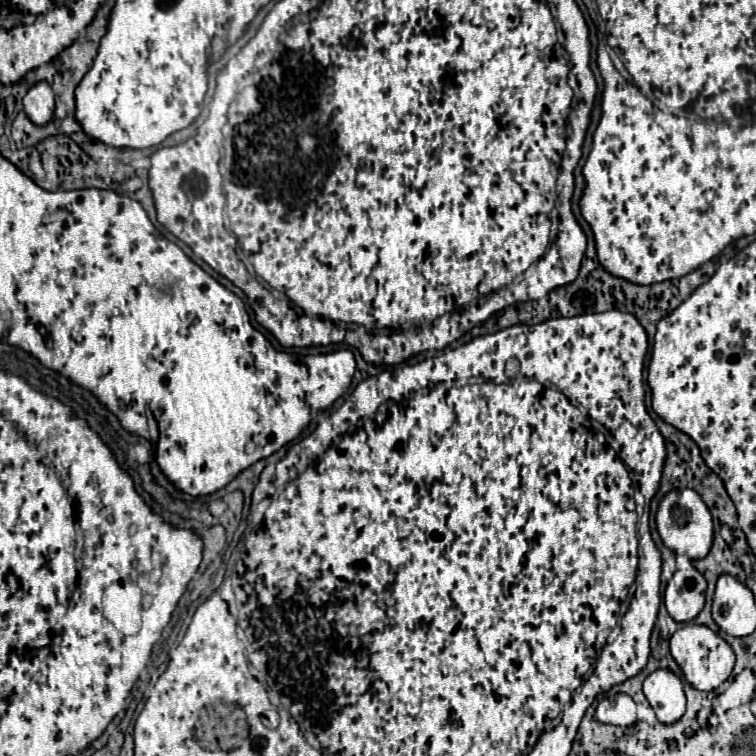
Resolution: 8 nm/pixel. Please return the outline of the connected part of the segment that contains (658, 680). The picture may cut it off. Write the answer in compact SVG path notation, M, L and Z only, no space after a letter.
M658 668L644 680L644 696L664 724L676 722L686 712L684 684L678 674L668 668Z

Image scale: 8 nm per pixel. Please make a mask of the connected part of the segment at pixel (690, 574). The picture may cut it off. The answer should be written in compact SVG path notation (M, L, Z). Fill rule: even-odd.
M694 566L676 570L664 590L664 604L676 622L690 622L704 608L706 580Z

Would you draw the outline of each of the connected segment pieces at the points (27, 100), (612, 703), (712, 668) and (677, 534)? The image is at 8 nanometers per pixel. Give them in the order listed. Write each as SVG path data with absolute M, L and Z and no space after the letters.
M36 82L34 86L30 86L28 94L24 96L24 112L38 126L44 126L52 120L54 92L50 90L50 86L46 86L46 82Z
M616 694L614 698L604 698L596 706L596 718L604 724L632 726L636 722L636 704L628 694Z
M706 624L680 626L670 638L670 652L672 652L674 660L678 662L678 666L682 668L686 680L696 690L706 690L706 692L718 688L722 682L726 682L730 678L734 662L736 662L736 654L732 650L732 646L724 638L720 638L714 630L710 630Z
M686 488L686 490L670 490L658 504L658 512L656 512L656 528L658 534L664 542L664 546L668 546L670 550L674 550L680 556L686 558L704 558L712 546L712 536L714 536L714 528L712 528L712 516L708 506L702 502L700 494Z

